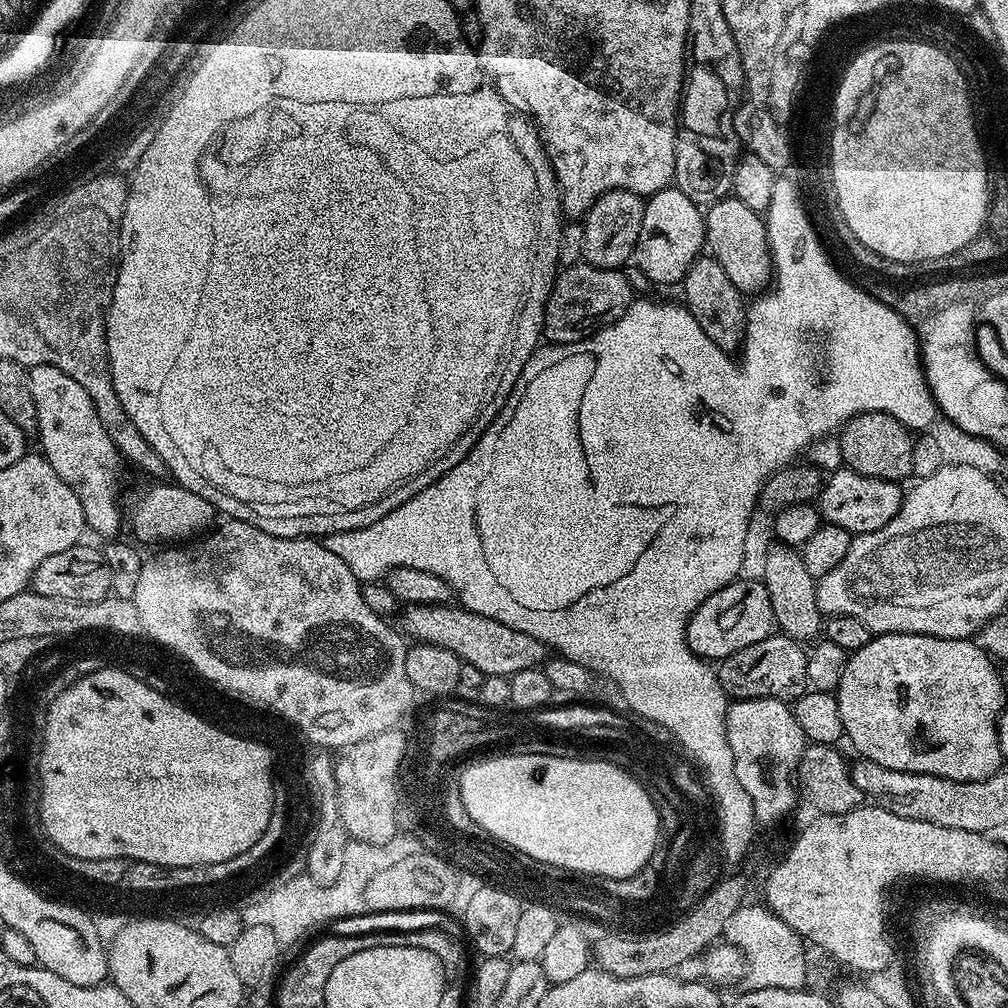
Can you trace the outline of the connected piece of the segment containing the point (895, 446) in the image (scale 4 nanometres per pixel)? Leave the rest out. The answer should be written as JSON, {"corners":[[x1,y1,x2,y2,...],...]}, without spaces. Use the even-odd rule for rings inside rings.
{"corners":[[859,412,856,416,845,422,844,427,838,433,840,439,840,456,845,465,854,469,858,474,866,474,870,478,882,478,883,480,895,480,904,482,904,479,913,475,911,452,914,441,913,433,903,424,885,412]]}

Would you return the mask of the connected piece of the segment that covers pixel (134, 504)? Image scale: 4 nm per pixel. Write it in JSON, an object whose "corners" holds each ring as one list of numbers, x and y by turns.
{"corners":[[152,482,149,485,133,494,130,510,126,512,127,521,129,518,132,532,137,537,134,538,139,543,182,542,205,533,216,518,215,508,210,502,175,482]]}

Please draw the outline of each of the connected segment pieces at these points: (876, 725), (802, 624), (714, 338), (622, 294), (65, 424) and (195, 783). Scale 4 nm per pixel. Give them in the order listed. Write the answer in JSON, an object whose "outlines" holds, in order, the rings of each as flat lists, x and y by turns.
{"outlines":[[[890,632,873,635,862,650,851,653,846,662,846,670,842,674,842,682,834,693,838,702,838,710,842,714,842,726,847,743,852,743,860,751,859,755,866,760,878,762,878,766,886,766,890,770,903,772,917,772,950,778,954,782,982,782,986,778,995,776,1001,771,1000,747,998,746,998,730,996,721,1000,718,1000,711,1006,707,1004,700,1004,684,996,673,993,657,984,651,979,643,967,640,943,640,933,636,919,636,918,634,902,634]],[[779,542,773,545,764,556,762,582,766,586,766,594,770,594,770,606,774,606,777,629,793,640,815,641,822,632,822,613,816,597,817,577,812,576,810,570,806,570,804,557,797,549]],[[702,254,684,276,683,288,685,307,694,315,706,336,724,352,730,354,737,351,743,345,745,336,747,303,745,295,727,277,725,268,711,256]],[[577,262,569,268,561,267,546,302,543,339,554,344,576,344,580,340,595,337,601,328,610,326,632,306,634,291,619,268,596,268,593,264]],[[34,366,28,369,28,385,36,407,36,432,40,436,40,448,45,460,54,466,58,478,66,482,78,494,84,511,84,523,104,538,117,535,122,522,122,508,116,505,116,471,122,465,122,457,116,451,110,434,102,430,98,422,98,410,90,402,90,394,54,366]],[[104,668,82,677,55,698,56,709,47,730,46,770,52,777,52,786,46,790,46,823,54,830,57,842,63,842,64,848,69,849,68,855,76,859,124,858,164,868,201,867,251,852,265,839,271,822,274,783,273,770,268,765,269,755,264,755,265,748,256,748,256,744,245,741,234,742,232,736,214,734,201,726,200,720,186,718,186,713,178,710,175,699,164,696,121,668]]]}

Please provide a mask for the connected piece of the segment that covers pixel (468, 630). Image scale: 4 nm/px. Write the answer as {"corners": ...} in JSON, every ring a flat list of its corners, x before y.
{"corners":[[409,604,403,609,405,637,422,644,433,644,450,650,463,663,478,666,486,676,507,676,511,678,522,670,540,668,550,656,550,649,538,638,522,634,522,630,510,630,494,618,474,614,463,606,452,608,448,604]]}

